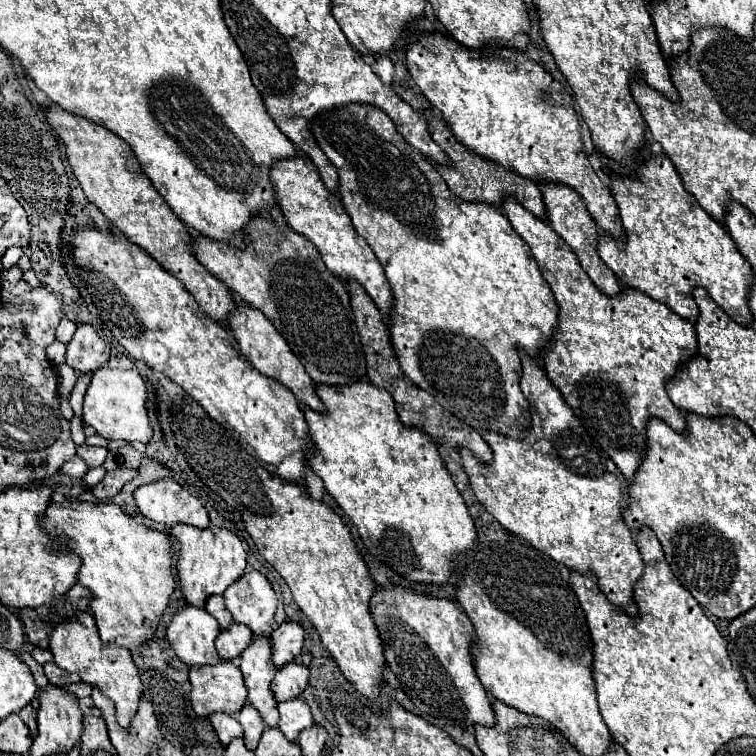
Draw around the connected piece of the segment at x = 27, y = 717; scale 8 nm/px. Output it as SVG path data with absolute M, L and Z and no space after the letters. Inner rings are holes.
M32 699L32 701L20 711L20 717L22 717L22 721L28 725L32 737L38 735L38 731L36 731L36 711L38 711L38 701L36 701L36 699Z

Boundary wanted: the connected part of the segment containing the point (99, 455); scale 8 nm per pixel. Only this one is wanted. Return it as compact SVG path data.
M82 445L76 451L88 463L88 467L100 467L106 461L106 455L108 455L106 447L88 447L88 445Z

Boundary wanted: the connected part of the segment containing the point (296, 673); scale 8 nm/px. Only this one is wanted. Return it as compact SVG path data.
M290 661L284 667L280 667L272 683L276 701L298 697L308 687L308 679L310 679L310 671L300 661Z

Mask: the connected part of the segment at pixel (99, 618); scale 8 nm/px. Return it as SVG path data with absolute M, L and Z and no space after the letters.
M80 501L50 503L42 517L42 523L48 533L52 533L54 529L54 533L68 537L68 547L82 557L78 581L84 583L84 587L88 587L94 593L90 607L92 607L102 643L110 645L114 641L118 647L136 651L148 641L152 641L156 627L160 623L160 617L170 603L170 595L174 593L170 537L164 531L156 531L136 523L114 503L80 503Z

